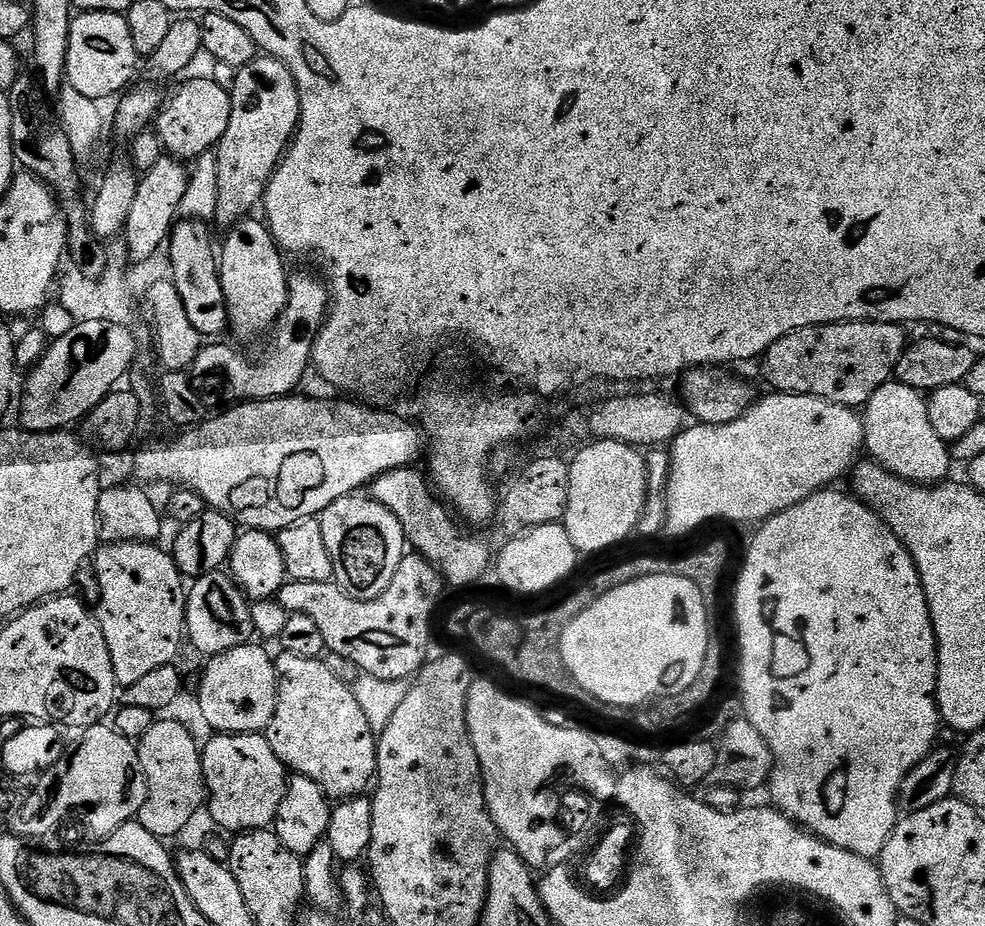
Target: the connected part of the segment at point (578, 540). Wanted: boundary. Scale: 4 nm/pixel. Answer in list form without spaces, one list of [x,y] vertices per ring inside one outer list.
[[[617,440],[589,442],[577,452],[568,465],[570,502],[562,523],[577,553],[604,552],[636,532],[648,493],[646,462],[639,447]]]

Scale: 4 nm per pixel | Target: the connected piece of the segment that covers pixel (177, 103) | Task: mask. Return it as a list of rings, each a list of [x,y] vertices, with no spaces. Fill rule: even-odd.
[[[187,80],[183,81],[185,84],[169,100],[167,97],[154,121],[154,131],[160,137],[163,151],[167,155],[181,162],[195,162],[200,156],[211,153],[219,144],[222,134],[226,134],[226,126],[230,126],[232,93],[216,80]]]

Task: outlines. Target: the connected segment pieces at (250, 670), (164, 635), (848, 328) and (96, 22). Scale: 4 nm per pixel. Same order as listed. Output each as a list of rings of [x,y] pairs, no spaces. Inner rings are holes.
[[[249,642],[211,657],[207,664],[208,669],[200,680],[200,712],[213,728],[211,731],[216,734],[263,733],[274,718],[276,709],[276,666],[273,657],[268,657],[267,650],[259,648],[256,642]]]
[[[129,542],[127,544],[104,544],[103,547],[95,553],[94,561],[96,560],[96,580],[100,583],[100,601],[94,607],[94,615],[96,621],[100,624],[102,634],[106,638],[106,646],[110,650],[110,662],[114,662],[114,678],[117,685],[121,689],[134,686],[134,682],[138,682],[142,678],[146,678],[146,674],[152,673],[153,670],[158,670],[162,666],[173,663],[177,658],[176,655],[180,652],[180,647],[185,647],[186,644],[186,629],[184,627],[184,606],[186,603],[186,580],[178,570],[175,560],[172,558],[171,551],[164,552],[152,542]]]
[[[843,320],[840,324],[806,326],[802,330],[786,334],[786,338],[778,338],[778,342],[768,348],[762,357],[764,376],[768,379],[769,389],[799,396],[826,398],[826,402],[860,410],[868,403],[874,390],[878,390],[878,386],[889,383],[895,377],[898,362],[910,343],[910,337],[904,332],[907,331],[903,324],[873,320]]]
[[[80,12],[73,19],[70,26],[70,50],[66,58],[66,83],[74,86],[78,94],[86,94],[86,98],[104,102],[107,96],[115,97],[123,93],[133,83],[131,80],[136,72],[136,63],[138,57],[134,50],[134,42],[130,39],[127,15],[119,12]]]

